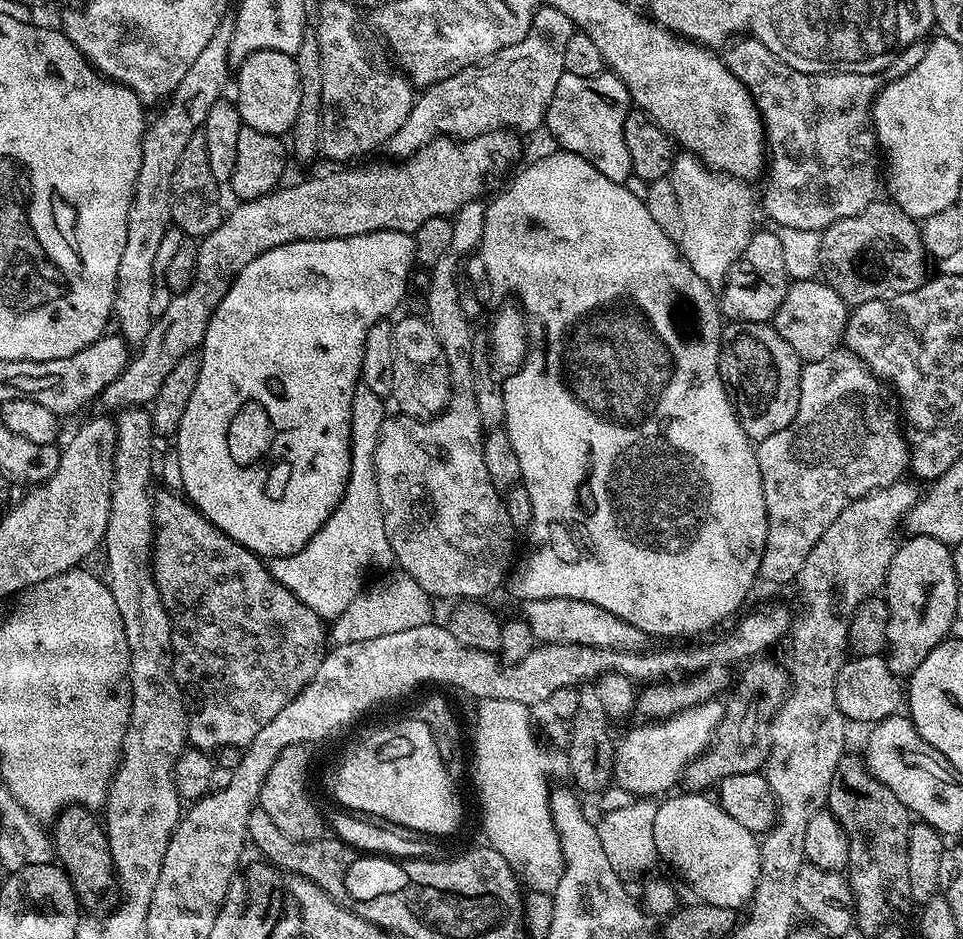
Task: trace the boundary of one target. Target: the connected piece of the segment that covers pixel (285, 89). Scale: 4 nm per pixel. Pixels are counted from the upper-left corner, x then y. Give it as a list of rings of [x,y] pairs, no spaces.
[[[258,50],[250,54],[234,72],[234,88],[236,96],[234,103],[240,111],[240,123],[243,127],[262,130],[262,134],[283,137],[291,133],[292,124],[295,122],[299,106],[299,72],[293,57],[282,54],[276,50]]]

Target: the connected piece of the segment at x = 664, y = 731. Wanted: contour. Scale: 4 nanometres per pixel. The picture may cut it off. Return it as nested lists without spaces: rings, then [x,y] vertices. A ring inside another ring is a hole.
[[[713,698],[693,708],[685,708],[676,716],[630,729],[615,745],[612,768],[615,787],[629,792],[632,798],[660,798],[671,793],[675,789],[672,787],[681,783],[686,766],[708,751],[724,717],[724,706],[723,699]]]

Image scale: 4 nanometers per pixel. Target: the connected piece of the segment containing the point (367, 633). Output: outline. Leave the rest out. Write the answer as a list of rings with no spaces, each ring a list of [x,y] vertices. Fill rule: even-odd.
[[[397,575],[397,580],[388,584],[385,592],[365,591],[354,598],[354,602],[330,624],[330,640],[333,645],[350,642],[366,642],[366,638],[382,638],[382,634],[398,634],[398,630],[410,630],[422,626],[433,619],[433,597],[418,586],[409,576]]]

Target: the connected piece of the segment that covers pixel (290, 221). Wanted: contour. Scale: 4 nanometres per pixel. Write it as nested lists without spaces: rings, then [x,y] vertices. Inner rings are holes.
[[[501,130],[495,133],[494,138],[491,135],[475,136],[472,140],[454,140],[451,138],[441,138],[432,140],[426,147],[415,152],[412,157],[405,159],[403,162],[388,162],[392,164],[372,164],[369,168],[352,168],[349,172],[332,172],[329,176],[320,176],[317,180],[304,180],[301,184],[292,184],[289,188],[285,186],[277,187],[275,192],[268,192],[262,198],[257,200],[246,200],[237,203],[236,209],[232,213],[225,215],[221,219],[218,230],[214,230],[210,235],[203,237],[198,244],[198,262],[196,263],[196,273],[192,279],[191,286],[182,294],[176,294],[169,299],[166,306],[166,314],[155,317],[152,322],[152,329],[150,334],[146,334],[143,344],[139,345],[138,351],[140,352],[131,357],[130,363],[124,369],[122,375],[119,376],[114,382],[110,382],[110,386],[106,386],[106,390],[102,390],[98,397],[98,404],[101,404],[106,411],[112,412],[108,414],[116,414],[126,408],[138,408],[141,406],[151,405],[155,400],[158,390],[162,390],[162,382],[166,382],[170,370],[174,370],[174,365],[180,359],[186,358],[186,354],[197,351],[200,345],[203,344],[206,338],[206,326],[210,326],[210,318],[214,318],[214,314],[218,310],[218,306],[222,302],[222,298],[226,294],[226,290],[232,285],[232,280],[246,267],[250,262],[254,262],[254,258],[258,258],[262,254],[266,254],[266,250],[274,250],[278,246],[286,246],[290,242],[298,242],[299,240],[337,240],[343,236],[361,236],[367,232],[407,232],[414,234],[418,230],[418,226],[422,226],[422,222],[426,222],[430,218],[438,218],[439,216],[447,216],[449,218],[455,217],[456,212],[462,207],[469,204],[474,199],[474,192],[472,188],[477,188],[478,191],[484,192],[496,180],[496,168],[492,165],[492,160],[501,160],[504,164],[512,164],[516,160],[516,151],[519,150],[520,144],[516,140],[515,135],[509,134],[507,131]]]

